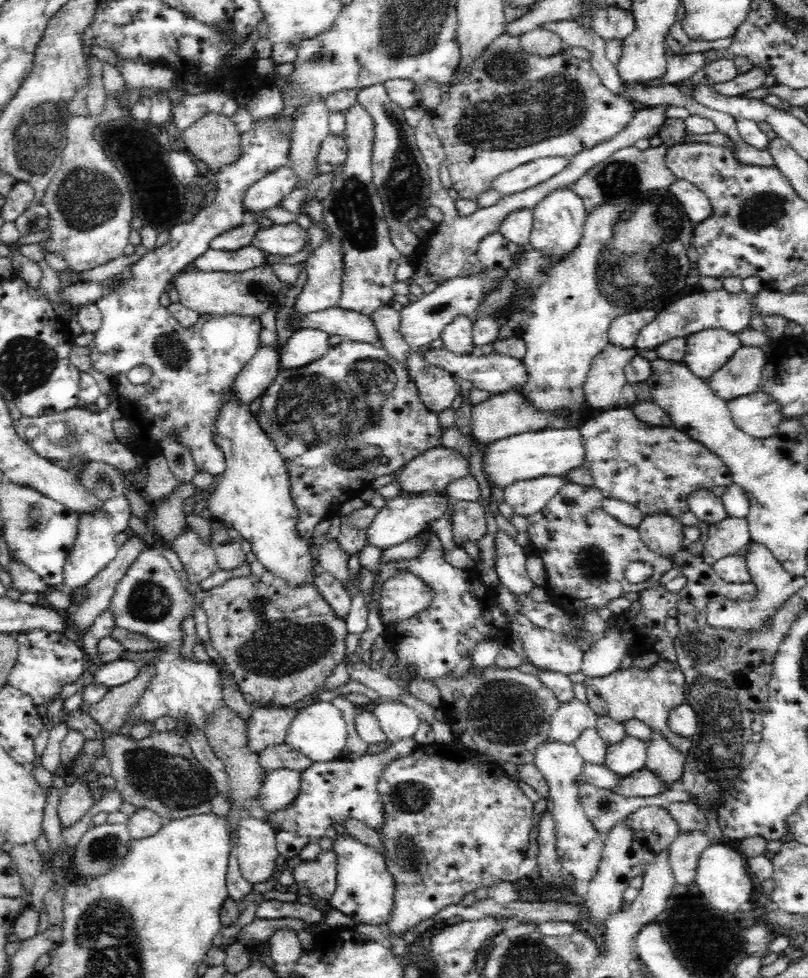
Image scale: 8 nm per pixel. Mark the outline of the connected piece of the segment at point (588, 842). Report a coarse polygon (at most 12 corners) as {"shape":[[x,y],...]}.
{"shape":[[546,738],[534,764],[549,786],[559,865],[586,885],[606,834],[582,808],[574,744]]}

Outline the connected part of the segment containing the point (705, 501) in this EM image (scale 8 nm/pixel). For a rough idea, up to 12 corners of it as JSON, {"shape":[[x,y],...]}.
{"shape":[[708,488],[691,491],[689,510],[714,525],[727,517],[721,497]]}

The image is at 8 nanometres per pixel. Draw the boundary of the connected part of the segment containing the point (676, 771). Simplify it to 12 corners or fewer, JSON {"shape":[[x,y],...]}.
{"shape":[[652,729],[646,769],[664,781],[681,782],[686,759]]}

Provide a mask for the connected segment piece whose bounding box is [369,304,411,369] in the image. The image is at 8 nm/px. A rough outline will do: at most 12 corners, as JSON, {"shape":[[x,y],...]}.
{"shape":[[382,304],[369,317],[380,345],[406,369],[411,347],[399,333],[400,313]]}

